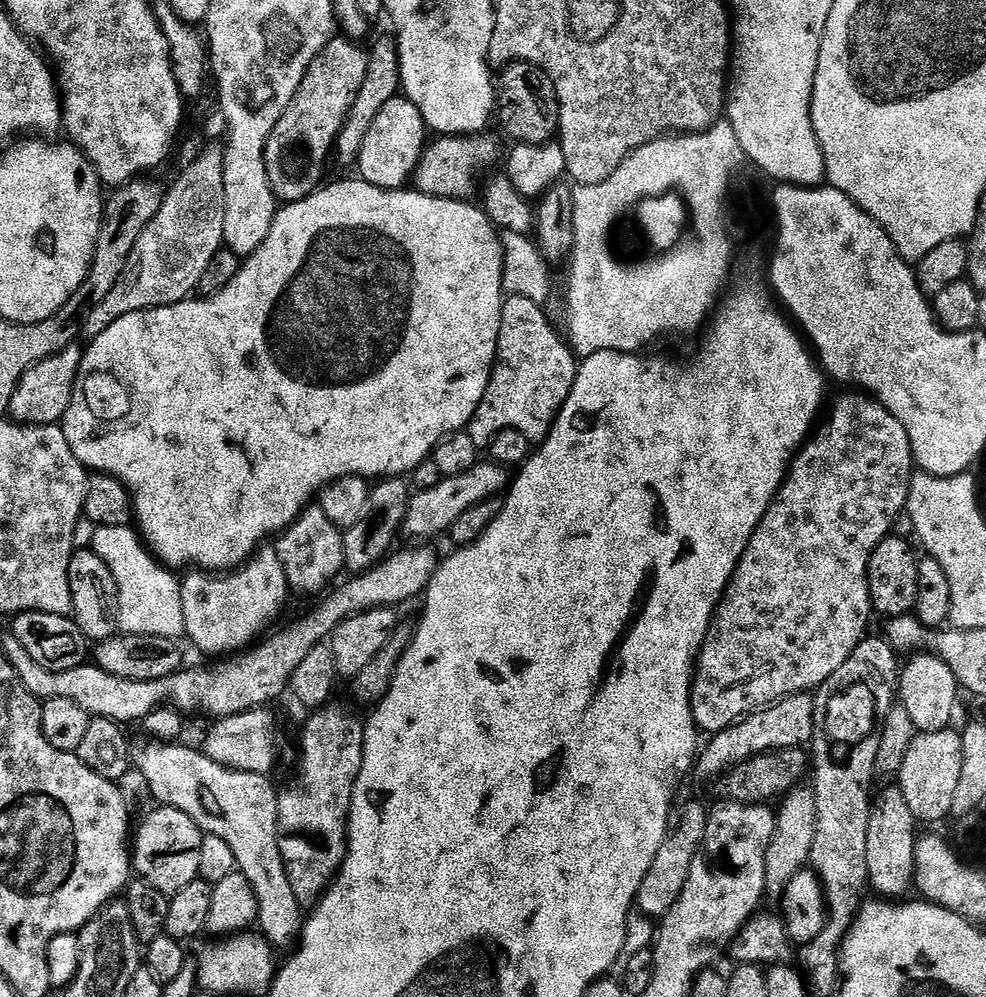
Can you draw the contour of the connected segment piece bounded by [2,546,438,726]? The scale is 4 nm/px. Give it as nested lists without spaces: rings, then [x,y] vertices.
[[[432,546],[412,547],[416,548],[393,551],[381,564],[350,578],[352,580],[334,592],[329,591],[323,597],[325,600],[317,608],[310,609],[301,620],[294,621],[289,628],[276,633],[270,640],[265,639],[255,650],[233,655],[227,659],[230,661],[218,665],[213,672],[208,668],[185,667],[172,676],[150,682],[114,678],[114,674],[106,674],[92,662],[85,662],[74,670],[51,672],[38,666],[38,662],[34,662],[34,658],[26,654],[22,642],[18,642],[18,638],[11,634],[5,635],[2,652],[14,666],[20,681],[37,699],[45,701],[70,698],[78,702],[89,717],[101,716],[114,720],[121,726],[129,726],[135,720],[136,723],[142,722],[151,712],[168,705],[181,714],[205,712],[211,718],[242,714],[271,705],[271,700],[278,699],[286,692],[294,670],[298,670],[298,662],[302,662],[302,658],[306,658],[310,650],[325,643],[332,631],[346,618],[362,614],[370,608],[396,608],[407,600],[414,599],[416,595],[417,599],[427,589],[430,578],[436,573],[438,555],[436,556]]]

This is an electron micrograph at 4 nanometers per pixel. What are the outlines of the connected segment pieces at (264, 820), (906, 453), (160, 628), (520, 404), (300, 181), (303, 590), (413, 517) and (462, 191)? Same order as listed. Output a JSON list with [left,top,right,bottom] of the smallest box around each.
[[134,742,306,949],[692,394,914,734],[91,527,185,638],[466,295,578,440],[264,40,369,204],[274,506,345,596],[402,462,510,542],[414,134,500,200]]

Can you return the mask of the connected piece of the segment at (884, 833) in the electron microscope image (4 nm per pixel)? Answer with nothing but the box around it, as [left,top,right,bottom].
[866,786,918,898]

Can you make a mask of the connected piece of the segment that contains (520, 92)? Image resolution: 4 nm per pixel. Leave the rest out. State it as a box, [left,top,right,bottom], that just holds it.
[496,62,559,145]

